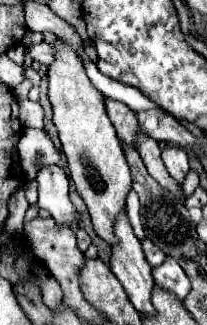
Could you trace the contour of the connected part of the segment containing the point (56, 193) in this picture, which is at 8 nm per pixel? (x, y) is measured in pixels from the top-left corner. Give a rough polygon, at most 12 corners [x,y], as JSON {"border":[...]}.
{"border":[[60,166],[40,168],[38,206],[60,226],[80,226]]}

